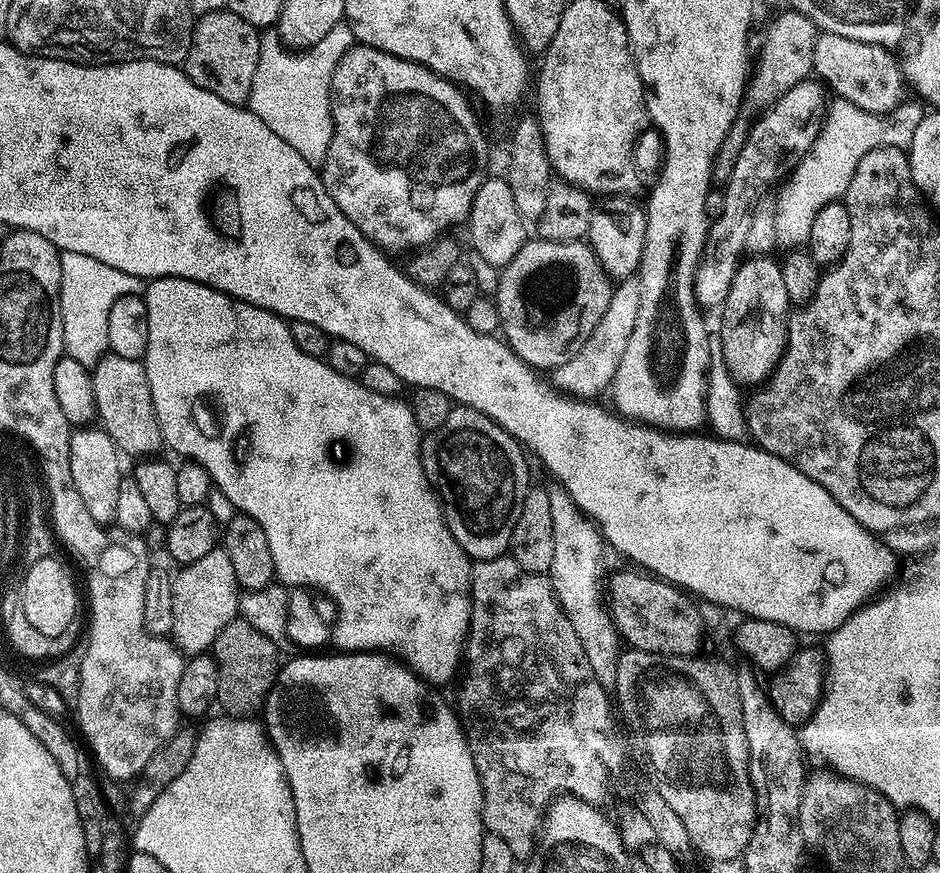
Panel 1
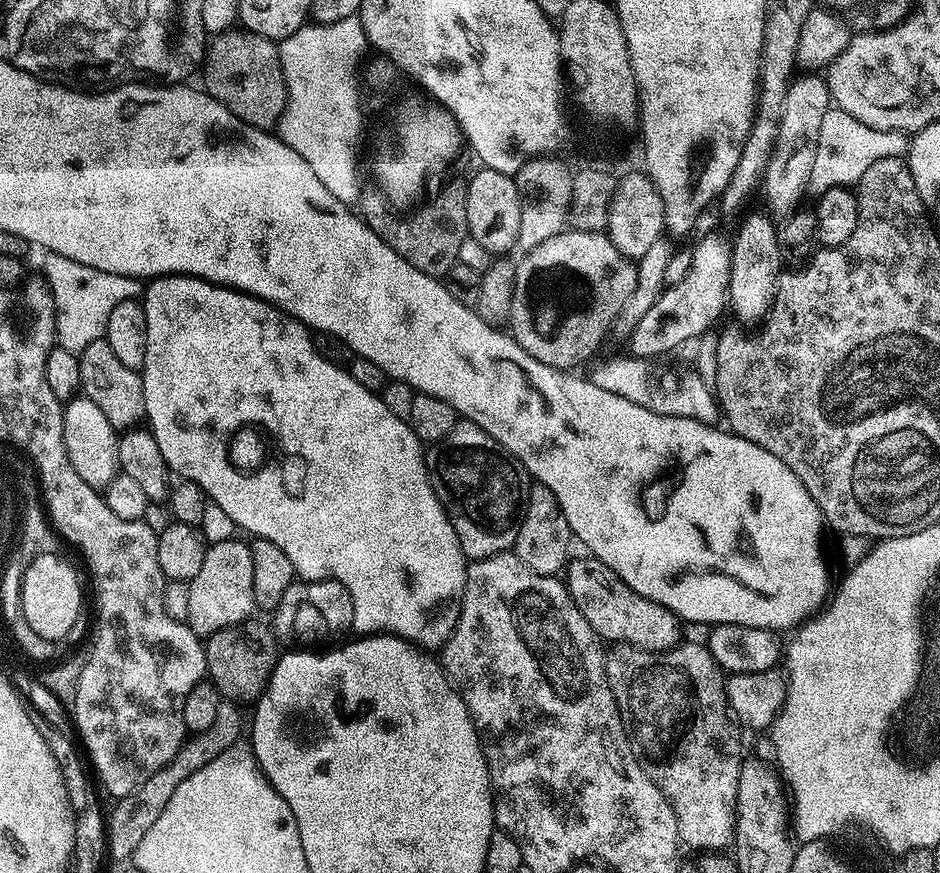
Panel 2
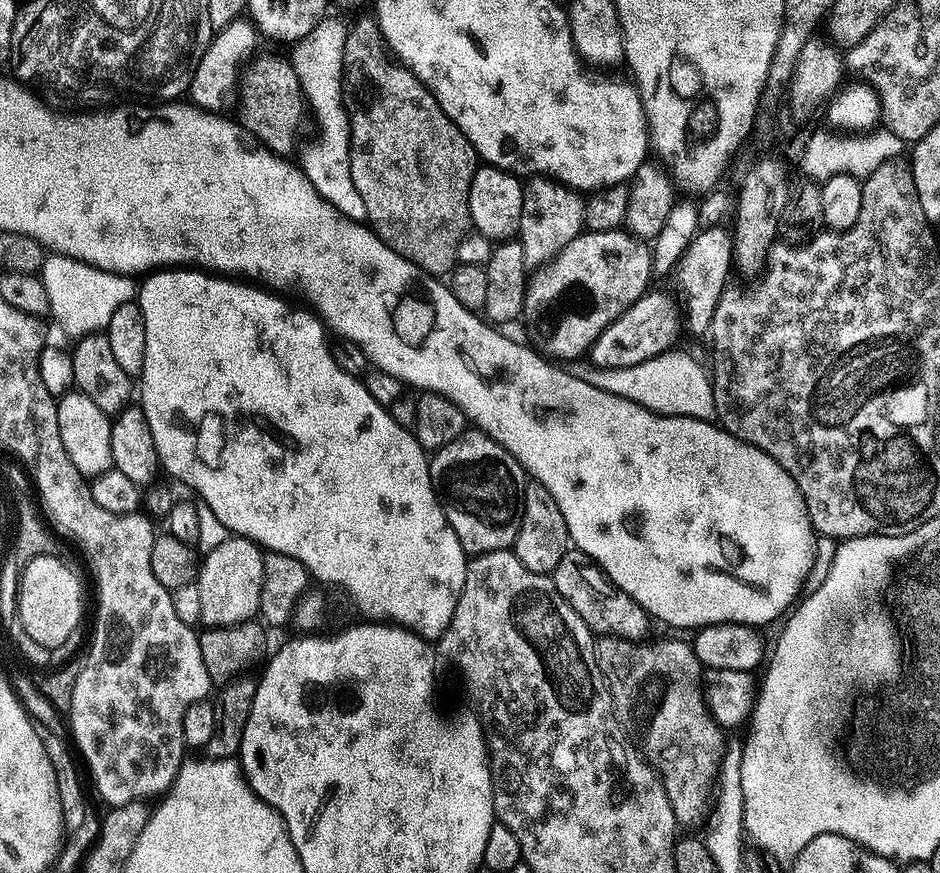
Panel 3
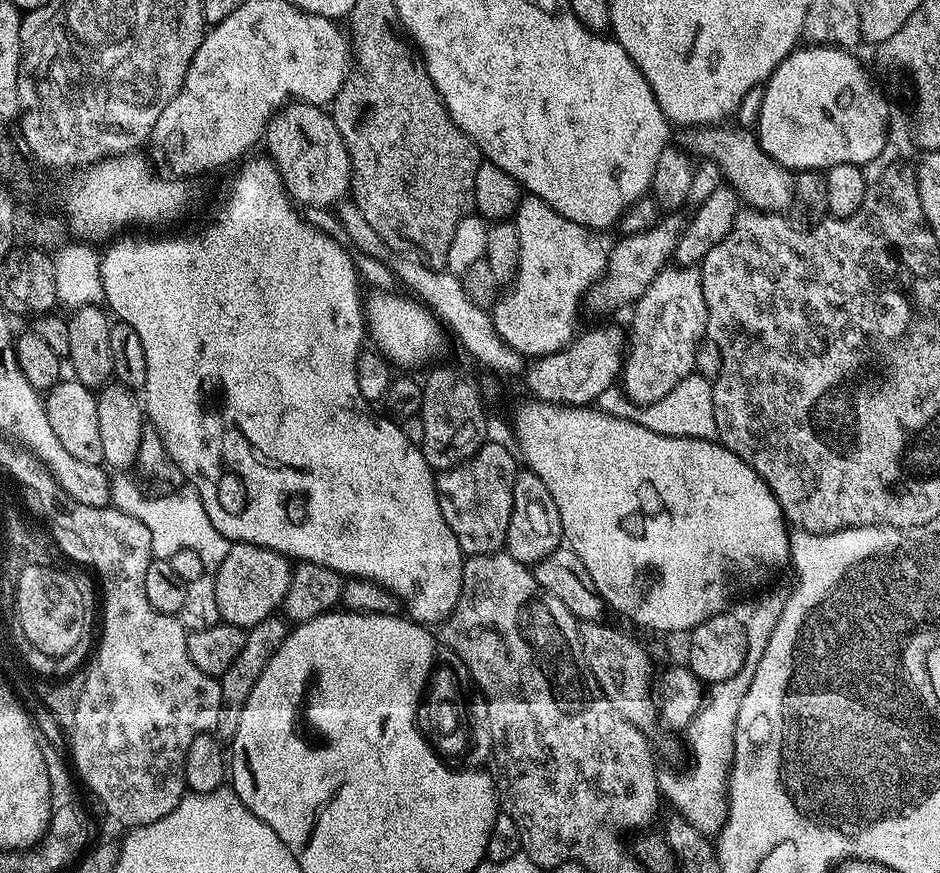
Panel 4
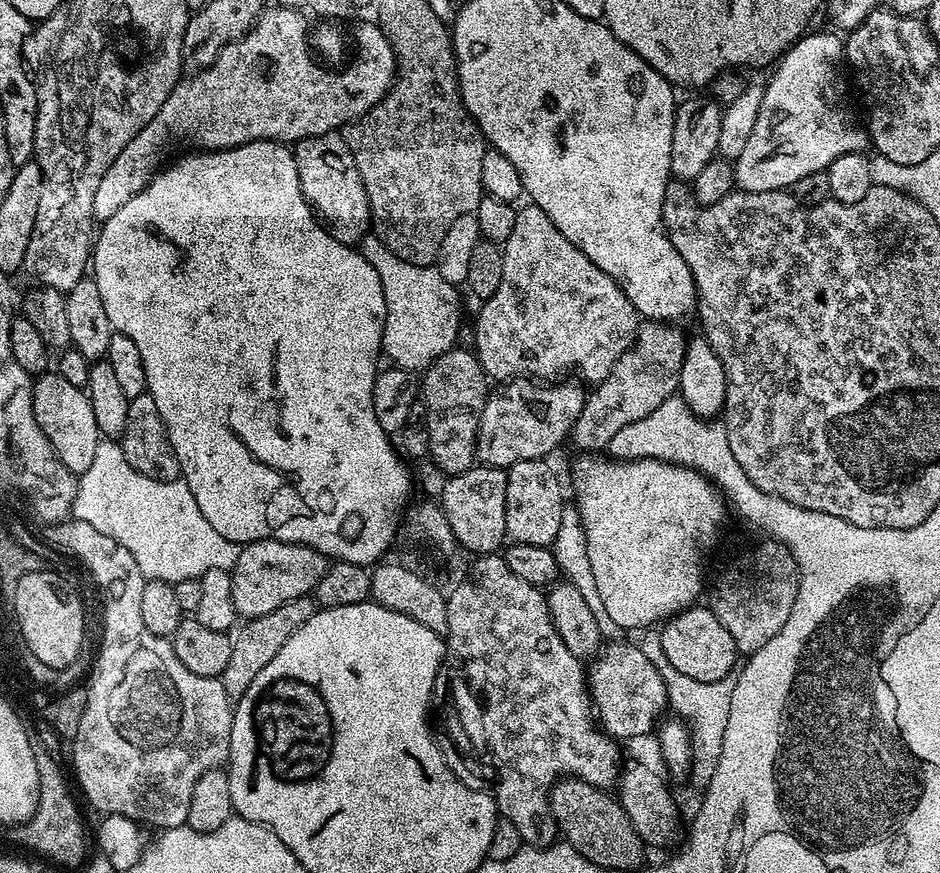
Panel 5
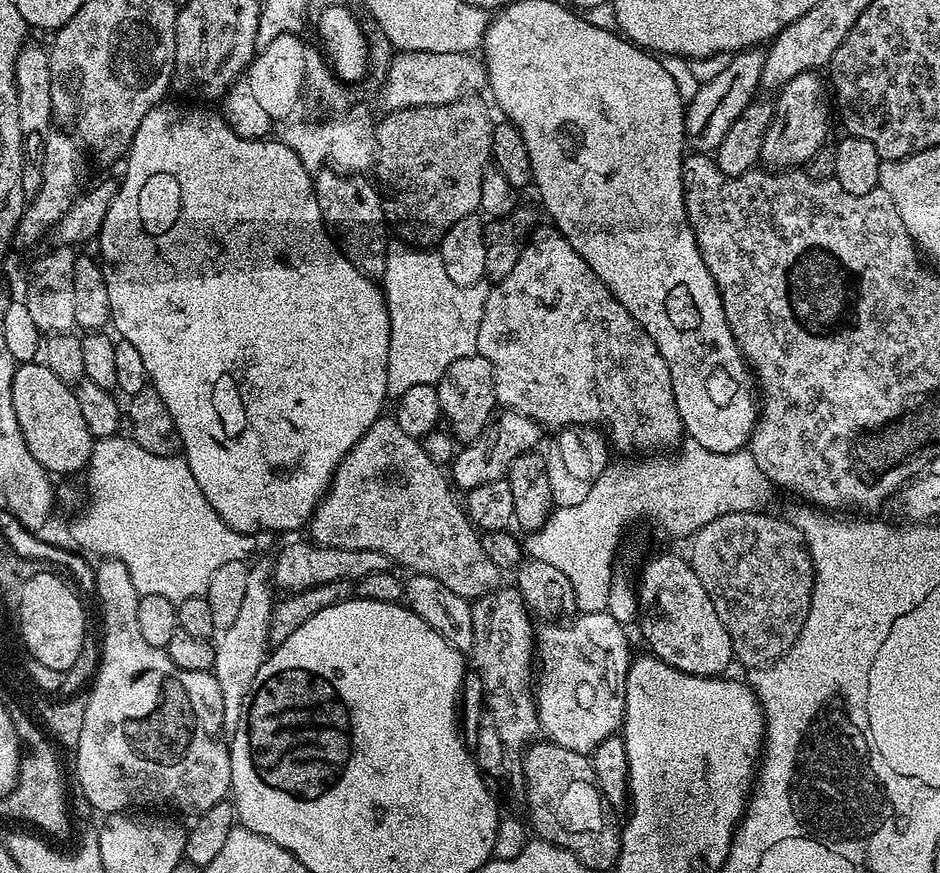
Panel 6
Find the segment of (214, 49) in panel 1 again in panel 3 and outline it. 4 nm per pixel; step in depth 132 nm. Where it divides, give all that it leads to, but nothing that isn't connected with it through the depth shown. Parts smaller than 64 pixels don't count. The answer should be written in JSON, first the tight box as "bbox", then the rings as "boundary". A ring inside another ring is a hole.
{"bbox":[238,59,306,158],"boundary":[[[287,59],[258,60],[247,69],[242,78],[238,100],[244,105],[240,108],[239,119],[253,141],[269,148],[277,156],[288,158],[296,148],[296,139],[304,124],[304,112],[306,116],[304,91],[298,82],[298,74]]]}

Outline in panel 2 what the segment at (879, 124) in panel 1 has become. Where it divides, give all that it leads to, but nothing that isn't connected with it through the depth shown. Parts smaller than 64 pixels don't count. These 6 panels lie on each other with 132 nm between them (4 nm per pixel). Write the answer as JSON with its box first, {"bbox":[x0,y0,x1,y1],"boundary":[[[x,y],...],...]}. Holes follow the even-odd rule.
{"bbox":[808,107,909,198],"boundary":[[[829,107],[826,118],[822,118],[822,130],[818,133],[818,154],[814,154],[808,192],[818,198],[826,190],[855,186],[860,183],[862,174],[866,174],[866,170],[878,162],[878,158],[907,157],[909,143],[905,133],[862,126],[858,118],[850,118],[850,114],[838,107]]]}

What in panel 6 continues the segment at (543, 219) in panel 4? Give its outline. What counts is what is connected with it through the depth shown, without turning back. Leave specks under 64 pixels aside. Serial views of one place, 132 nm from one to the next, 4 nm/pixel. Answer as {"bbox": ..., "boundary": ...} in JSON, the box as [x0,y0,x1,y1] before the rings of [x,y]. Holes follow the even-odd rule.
{"bbox":[476,226,682,454],"boundary":[[[536,226],[531,229],[518,262],[514,262],[514,270],[510,270],[510,274],[506,274],[506,278],[493,283],[488,290],[482,322],[478,326],[476,352],[482,358],[486,358],[486,362],[490,362],[492,367],[497,405],[509,412],[522,414],[545,429],[559,430],[569,426],[608,428],[606,430],[607,443],[615,451],[617,448],[620,452],[656,454],[661,450],[671,449],[668,447],[672,443],[675,445],[681,439],[679,436],[682,436],[682,429],[678,406],[674,402],[674,390],[670,382],[670,366],[666,366],[666,358],[662,358],[662,354],[656,349],[656,344],[650,338],[650,334],[646,334],[646,330],[642,330],[642,326],[629,314],[626,306],[622,306],[622,302],[618,302],[618,298],[614,298],[612,291],[600,281],[598,274],[594,274],[594,270],[590,270],[590,266],[581,258],[578,250],[574,250],[574,246],[570,246],[570,242],[566,242],[564,235],[554,226],[547,227]]]}

